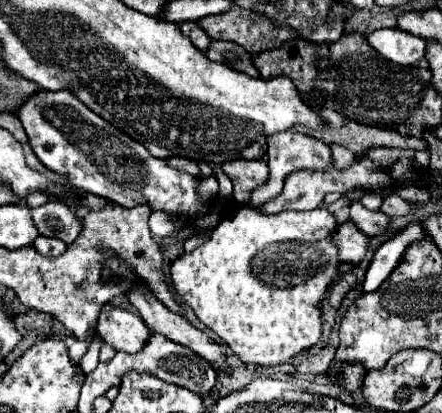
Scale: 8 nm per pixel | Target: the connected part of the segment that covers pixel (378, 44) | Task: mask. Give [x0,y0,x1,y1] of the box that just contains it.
[367,28,425,66]

